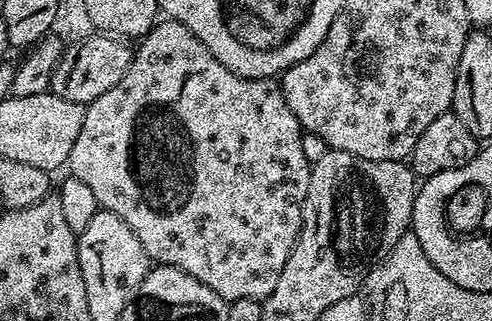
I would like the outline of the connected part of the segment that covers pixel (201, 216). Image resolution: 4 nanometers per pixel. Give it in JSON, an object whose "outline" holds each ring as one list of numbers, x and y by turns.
{"outline":[[170,20,156,21,149,33,143,35,138,46,132,53,125,76,121,76,121,80,113,84,113,88,109,88,105,96,97,96,97,100,86,103,81,133,73,143,73,152,67,161,70,177,83,181,92,190,93,196,97,196,102,209,113,212,113,216,121,216,121,220,125,220,125,224,133,228,137,240,141,240,141,248,145,248,152,263,189,272,193,280,201,280,205,288,213,288,213,292,217,292,217,296,221,296,228,304,237,300,262,302,271,295,273,288,277,288,277,279,285,269,285,260,289,260,289,252,293,252,293,244,301,232,305,196,309,196,312,163,303,147,305,131,297,116,289,112,283,87,278,81,269,78,242,78,229,72,229,68,225,68,225,64,221,64,221,60,217,60,213,52,209,52,209,48,205,48,205,44,201,44,201,40,197,40,197,36,193,36,193,32,185,28,185,24]]}

